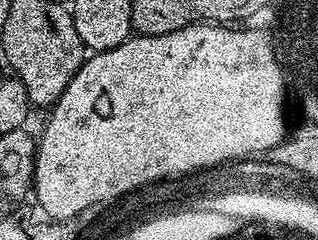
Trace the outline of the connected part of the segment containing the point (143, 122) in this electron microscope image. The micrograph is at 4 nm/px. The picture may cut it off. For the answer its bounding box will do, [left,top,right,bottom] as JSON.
[32,23,288,221]

